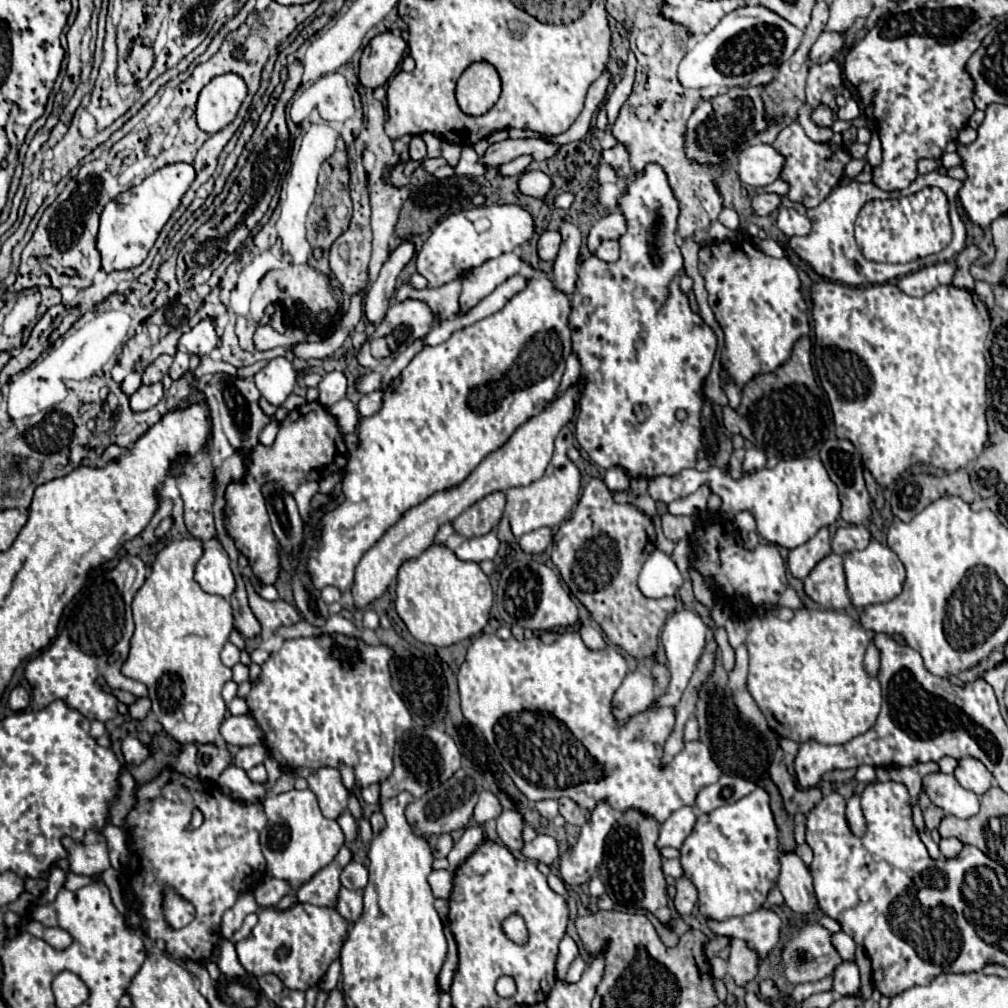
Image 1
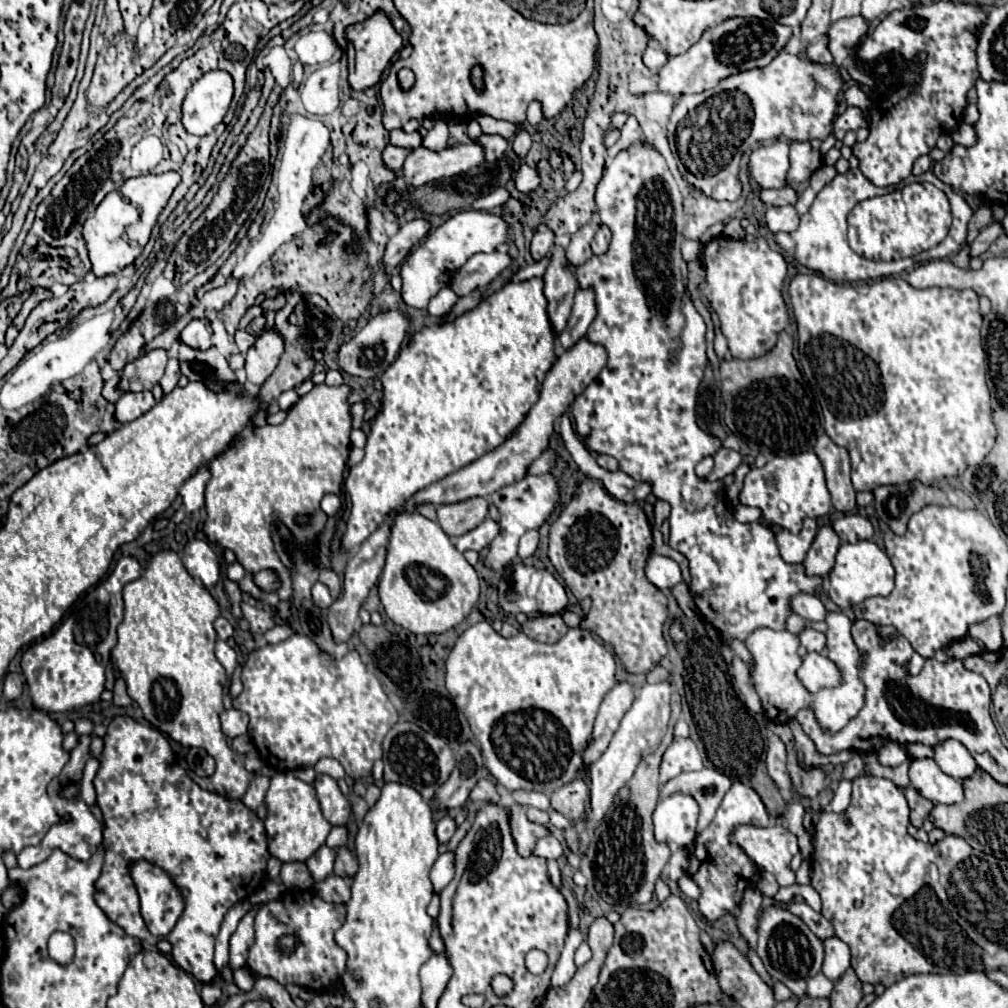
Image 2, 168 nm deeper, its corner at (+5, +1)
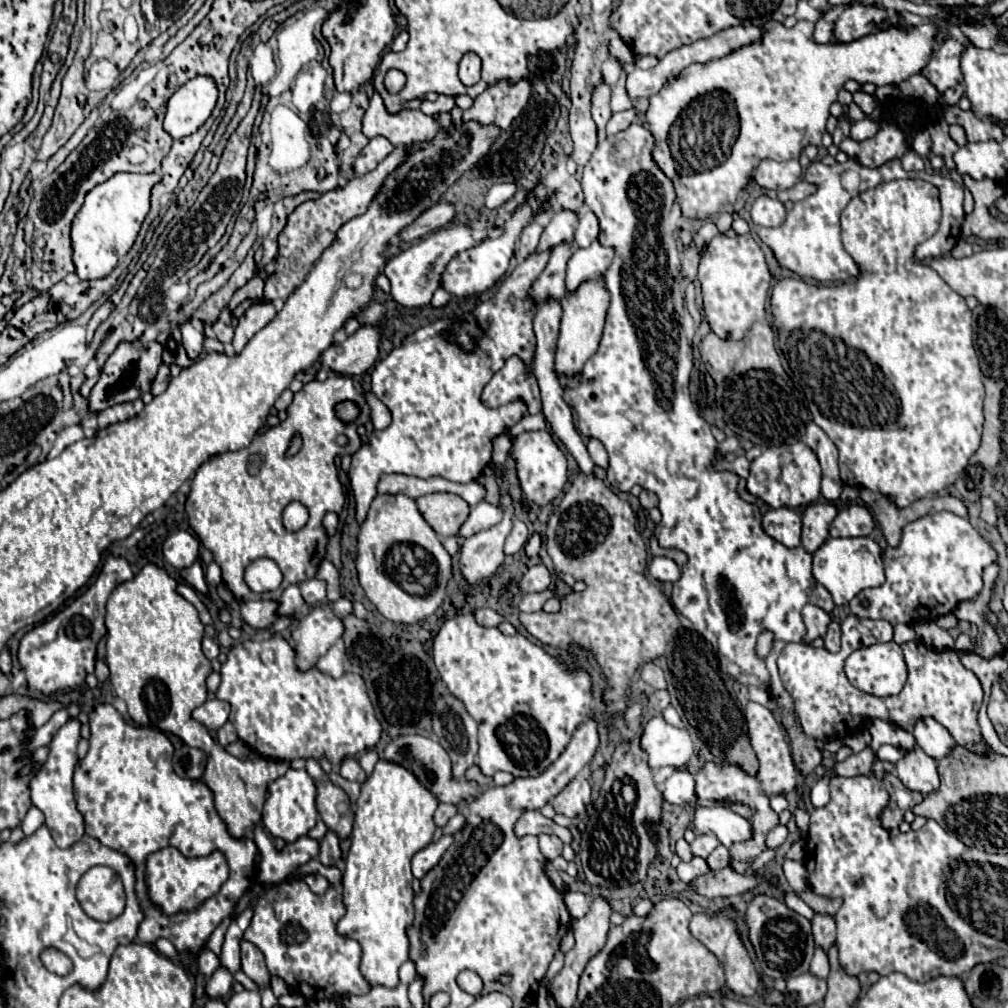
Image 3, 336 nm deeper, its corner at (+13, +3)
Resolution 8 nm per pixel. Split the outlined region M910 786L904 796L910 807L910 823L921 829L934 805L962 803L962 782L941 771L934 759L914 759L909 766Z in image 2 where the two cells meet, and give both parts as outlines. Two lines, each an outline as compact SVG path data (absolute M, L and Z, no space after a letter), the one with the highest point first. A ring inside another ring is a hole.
M914 759L909 766L910 786L934 805L962 803L962 782L941 771L934 759Z
M912 786L907 787L903 792L910 807L910 823L921 829L931 814L934 804L929 799L924 799Z

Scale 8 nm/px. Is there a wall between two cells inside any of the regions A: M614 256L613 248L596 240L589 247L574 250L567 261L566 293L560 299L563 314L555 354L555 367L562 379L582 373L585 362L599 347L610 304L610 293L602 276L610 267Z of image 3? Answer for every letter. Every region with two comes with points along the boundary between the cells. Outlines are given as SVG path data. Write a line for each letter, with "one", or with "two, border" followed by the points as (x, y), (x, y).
A: two, border (601, 276), (583, 280), (573, 290), (566, 290)

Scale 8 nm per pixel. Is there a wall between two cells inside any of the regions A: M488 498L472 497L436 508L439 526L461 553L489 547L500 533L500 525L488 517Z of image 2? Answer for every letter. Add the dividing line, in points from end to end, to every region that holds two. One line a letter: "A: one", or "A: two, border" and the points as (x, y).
A: two, border (487, 515), (471, 530), (453, 539)

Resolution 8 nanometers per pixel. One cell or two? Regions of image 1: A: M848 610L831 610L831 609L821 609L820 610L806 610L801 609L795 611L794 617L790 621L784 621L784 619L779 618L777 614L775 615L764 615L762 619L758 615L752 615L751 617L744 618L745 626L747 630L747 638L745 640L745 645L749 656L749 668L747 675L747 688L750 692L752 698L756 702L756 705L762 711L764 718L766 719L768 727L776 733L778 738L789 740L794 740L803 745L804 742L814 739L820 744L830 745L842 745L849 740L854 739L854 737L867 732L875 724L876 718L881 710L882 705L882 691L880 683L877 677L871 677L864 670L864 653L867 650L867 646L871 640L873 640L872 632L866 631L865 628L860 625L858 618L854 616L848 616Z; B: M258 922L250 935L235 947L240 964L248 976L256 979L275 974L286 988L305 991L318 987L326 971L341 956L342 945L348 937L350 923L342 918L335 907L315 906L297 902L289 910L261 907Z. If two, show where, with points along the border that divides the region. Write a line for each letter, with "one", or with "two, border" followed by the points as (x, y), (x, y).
A: one
B: one

